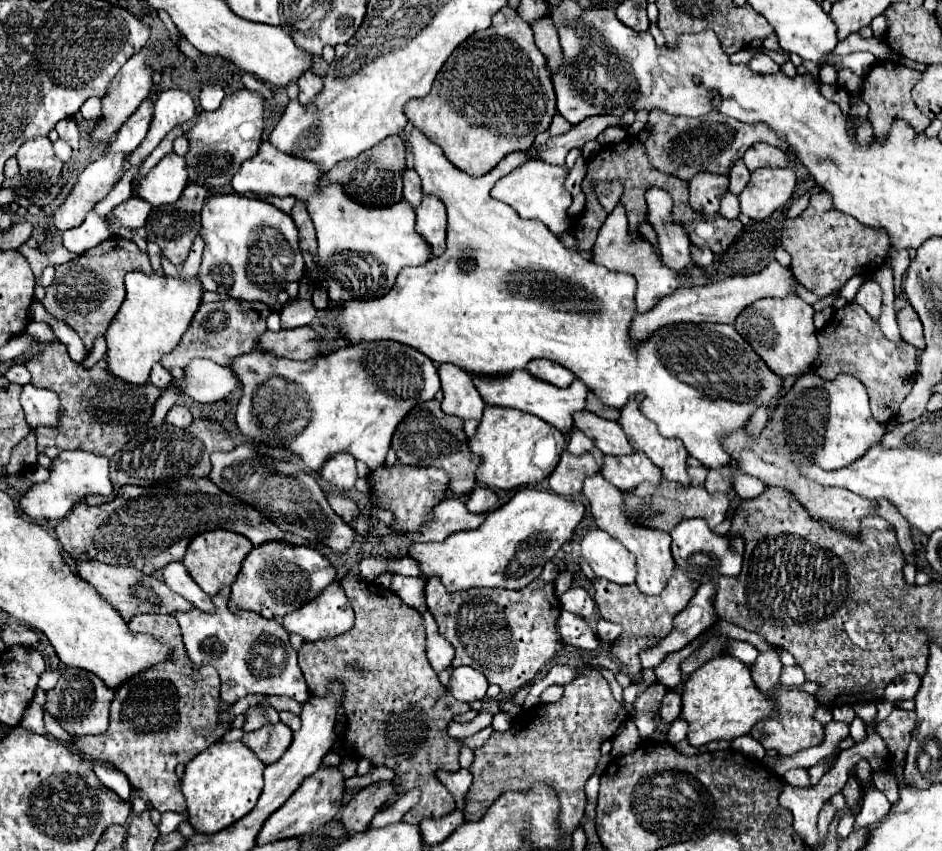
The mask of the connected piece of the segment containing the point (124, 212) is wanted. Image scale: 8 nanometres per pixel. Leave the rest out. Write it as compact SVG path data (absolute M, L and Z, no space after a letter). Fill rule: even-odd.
M133 196L133 198L121 202L119 206L115 206L105 216L105 224L107 224L107 228L109 228L111 234L113 234L113 220L117 220L117 224L121 224L125 228L137 230L137 228L141 228L145 224L149 212L151 212L151 204L149 202L143 202L137 196Z

